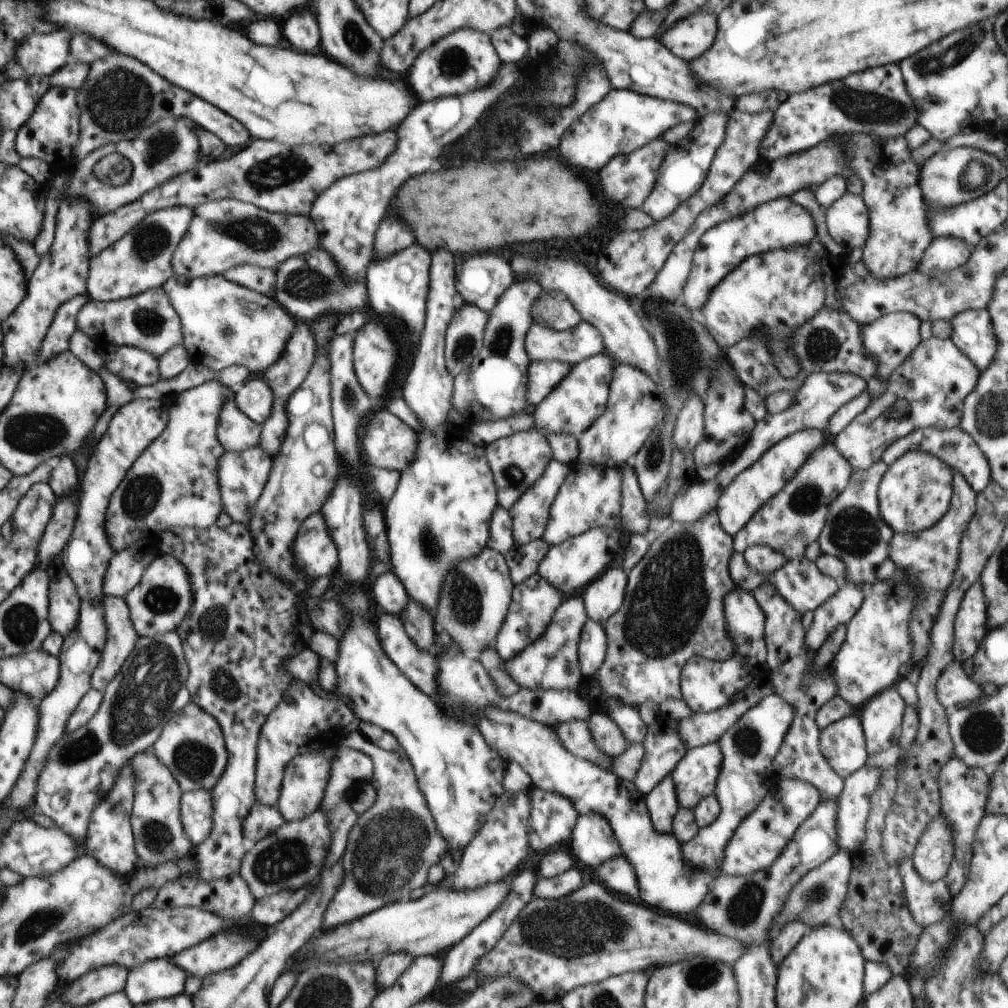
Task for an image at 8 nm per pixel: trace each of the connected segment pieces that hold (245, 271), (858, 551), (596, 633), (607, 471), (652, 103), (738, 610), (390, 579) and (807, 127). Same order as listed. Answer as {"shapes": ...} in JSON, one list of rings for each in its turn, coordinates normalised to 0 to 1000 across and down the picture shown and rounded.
{"shapes":[[[[254,263],[232,265],[220,272],[221,275],[242,283],[244,286],[272,296],[274,282],[274,267],[261,267]]],[[[873,456],[860,465],[846,465],[843,478],[823,501],[819,522],[812,534],[815,549],[830,552],[837,557],[840,577],[855,578],[858,587],[870,576],[871,563],[882,554],[882,540],[888,529],[878,519],[872,507],[870,488],[880,460]]],[[[581,614],[574,637],[574,662],[581,673],[585,673],[598,658],[602,646],[600,623],[587,614]]],[[[573,458],[565,460],[564,463],[564,471],[548,499],[545,518],[538,532],[545,542],[558,542],[562,535],[576,531],[591,523],[616,524],[618,489],[616,466],[601,463],[578,463]]],[[[607,89],[597,101],[587,105],[560,131],[554,149],[560,155],[560,159],[567,165],[577,165],[581,169],[594,171],[609,156],[625,153],[657,136],[661,129],[665,129],[671,123],[688,122],[691,117],[690,109],[681,103],[637,95],[625,89]]],[[[731,582],[718,592],[717,600],[721,631],[729,637],[729,650],[717,656],[687,650],[681,656],[676,665],[677,694],[681,695],[688,707],[711,705],[715,700],[723,698],[728,690],[735,689],[737,683],[740,683],[750,671],[750,665],[761,657],[760,610],[747,588]]],[[[391,566],[383,567],[371,575],[369,591],[373,599],[387,609],[395,609],[406,596],[403,584]]],[[[891,63],[863,67],[837,79],[786,93],[780,101],[769,107],[766,123],[753,143],[753,155],[760,160],[770,159],[806,147],[827,133],[843,131],[873,138],[891,138],[911,121],[910,105],[900,90]]]]}

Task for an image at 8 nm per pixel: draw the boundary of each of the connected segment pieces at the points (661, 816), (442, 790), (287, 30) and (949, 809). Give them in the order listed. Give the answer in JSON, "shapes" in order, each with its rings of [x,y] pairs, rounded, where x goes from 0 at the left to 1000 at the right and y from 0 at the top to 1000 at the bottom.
{"shapes":[[[[668,772],[656,774],[641,790],[640,797],[649,818],[654,826],[668,825],[668,812],[674,803]]],[[[351,581],[351,585],[339,593],[339,599],[349,609],[349,623],[337,635],[337,651],[333,659],[335,685],[351,704],[351,710],[389,726],[395,732],[395,738],[407,750],[427,806],[437,827],[445,837],[442,850],[446,851],[440,850],[437,857],[442,868],[449,866],[454,859],[446,843],[462,841],[482,815],[482,810],[501,786],[499,770],[504,756],[480,736],[474,722],[456,718],[454,714],[444,714],[437,700],[433,696],[429,698],[429,692],[413,685],[413,681],[393,663],[393,659],[389,659],[373,635],[361,585]]],[[[310,10],[308,12],[292,12],[280,28],[280,36],[288,42],[290,48],[300,52],[317,51],[318,34],[315,21]]],[[[948,750],[936,758],[932,768],[933,809],[943,817],[947,833],[947,848],[937,871],[945,890],[950,889],[961,870],[967,825],[977,809],[977,798],[982,786],[981,771],[976,763],[964,762]]]]}

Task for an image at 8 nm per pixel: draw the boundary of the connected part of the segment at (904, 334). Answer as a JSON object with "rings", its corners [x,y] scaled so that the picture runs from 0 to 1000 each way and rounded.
{"rings":[[[886,310],[870,315],[855,326],[855,339],[870,355],[870,374],[882,373],[913,341],[914,317],[900,310]]]}

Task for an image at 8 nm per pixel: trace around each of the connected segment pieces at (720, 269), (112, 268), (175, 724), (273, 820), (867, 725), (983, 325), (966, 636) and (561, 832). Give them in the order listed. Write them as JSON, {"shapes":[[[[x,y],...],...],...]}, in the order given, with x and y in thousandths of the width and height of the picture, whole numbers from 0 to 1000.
{"shapes":[[[[774,195],[747,206],[738,214],[728,215],[722,220],[716,220],[708,226],[703,226],[695,235],[688,252],[687,272],[683,274],[681,286],[679,286],[679,300],[677,302],[686,309],[696,308],[700,302],[700,298],[704,296],[704,290],[708,284],[712,284],[712,280],[716,280],[716,276],[720,272],[724,272],[736,258],[740,258],[742,254],[752,254],[758,252],[762,248],[770,248],[770,246],[788,246],[788,244],[796,244],[796,242],[804,242],[808,237],[812,236],[810,231],[810,223],[808,216],[800,206],[796,206],[794,202],[787,200],[784,195]]],[[[171,205],[155,209],[140,218],[139,222],[125,231],[117,242],[113,241],[89,258],[87,292],[96,299],[116,299],[139,293],[152,286],[161,285],[173,273],[172,254],[179,244],[188,222],[191,207]]],[[[188,696],[164,718],[159,732],[151,740],[151,746],[176,771],[182,788],[198,782],[209,785],[226,760],[227,747],[218,716],[192,696]]],[[[252,795],[240,816],[240,827],[246,838],[272,827],[283,816],[275,801]]],[[[889,681],[866,690],[849,704],[857,723],[860,746],[867,748],[892,738],[898,694]]],[[[978,306],[958,307],[943,315],[946,341],[973,367],[978,367],[989,346],[983,313]]],[[[968,577],[956,591],[948,617],[946,617],[946,639],[944,647],[946,655],[955,660],[961,658],[965,649],[973,641],[973,637],[980,630],[979,601],[974,587],[974,579]]],[[[528,781],[524,790],[527,796],[524,833],[532,850],[554,841],[566,830],[574,806],[563,791],[553,786]]]]}

